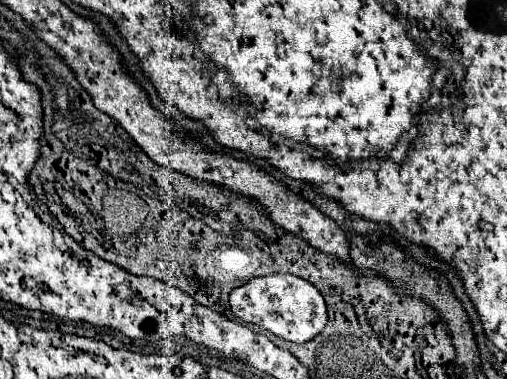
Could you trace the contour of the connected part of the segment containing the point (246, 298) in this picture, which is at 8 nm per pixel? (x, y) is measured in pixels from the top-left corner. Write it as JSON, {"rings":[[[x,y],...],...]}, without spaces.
{"rings":[[[258,277],[240,285],[230,293],[232,313],[252,325],[258,325],[276,337],[292,343],[306,343],[314,339],[328,321],[326,305],[318,289],[302,277]]]}

